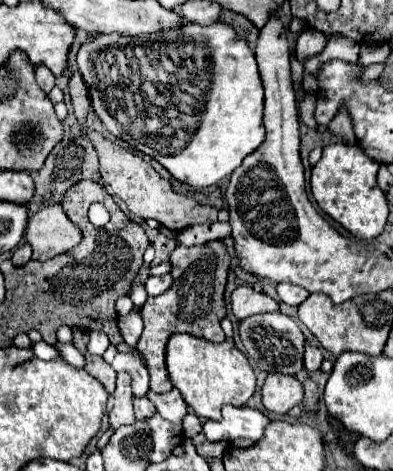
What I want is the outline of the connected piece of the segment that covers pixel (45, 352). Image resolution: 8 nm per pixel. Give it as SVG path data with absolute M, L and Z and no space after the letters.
M34 342L34 344L32 344L32 352L34 352L36 358L40 358L40 360L54 360L54 358L58 358L56 348L54 348L54 346L48 346L46 342Z

